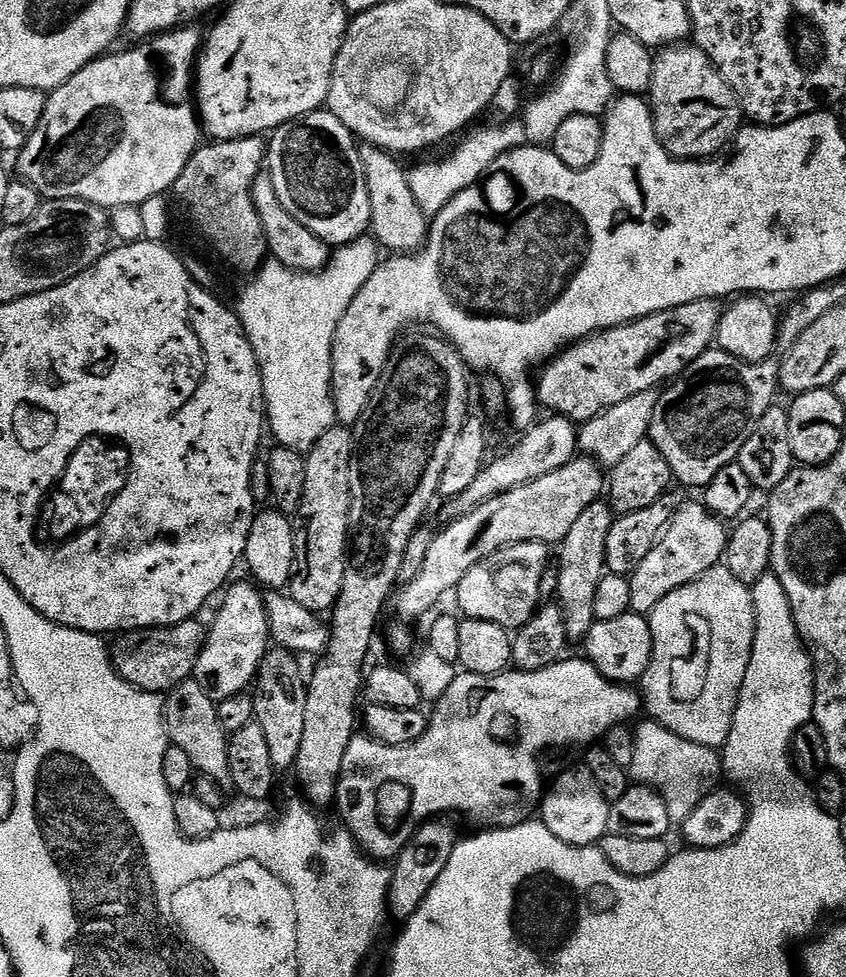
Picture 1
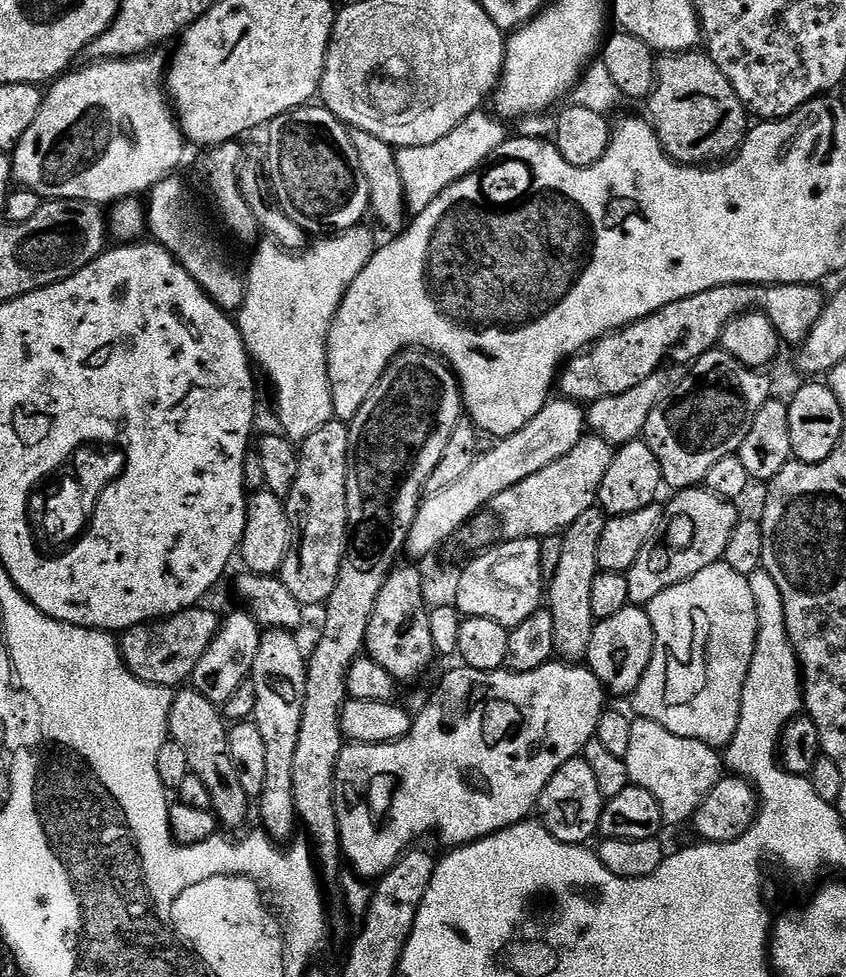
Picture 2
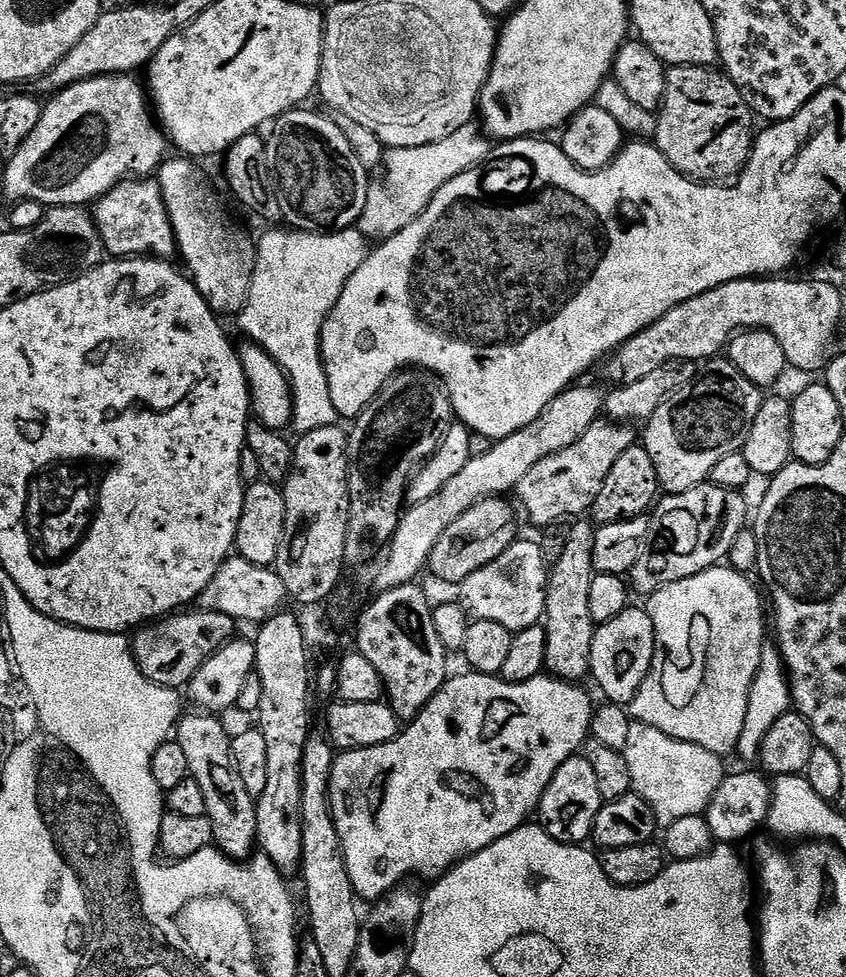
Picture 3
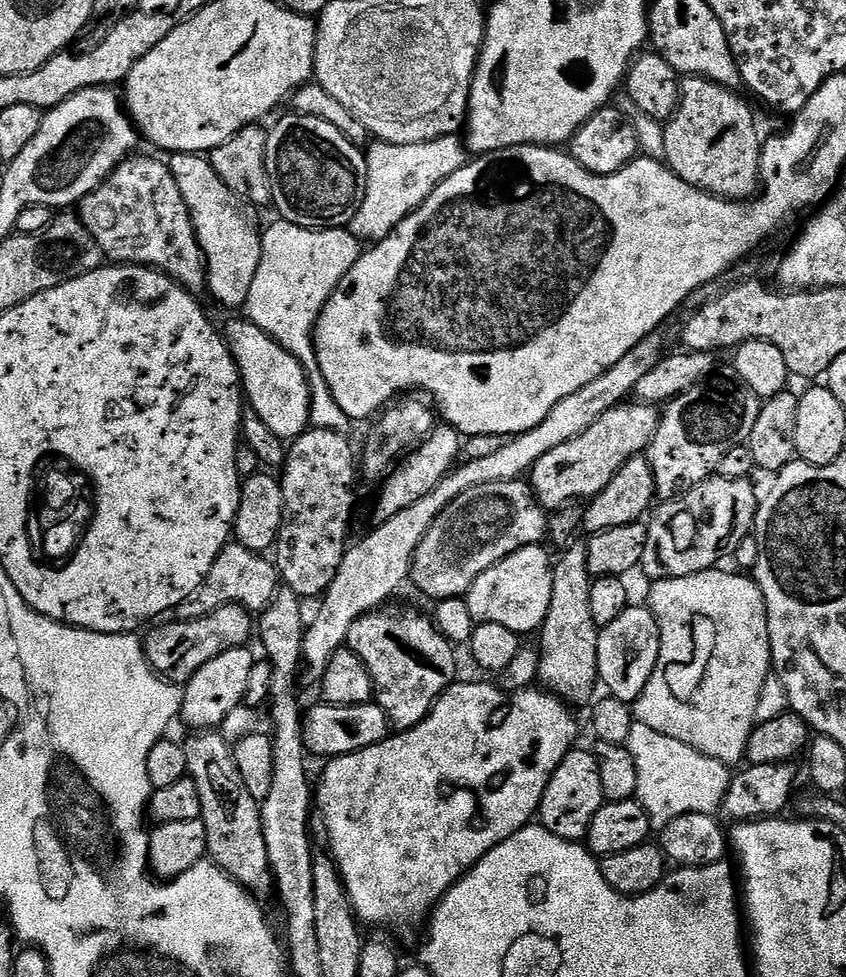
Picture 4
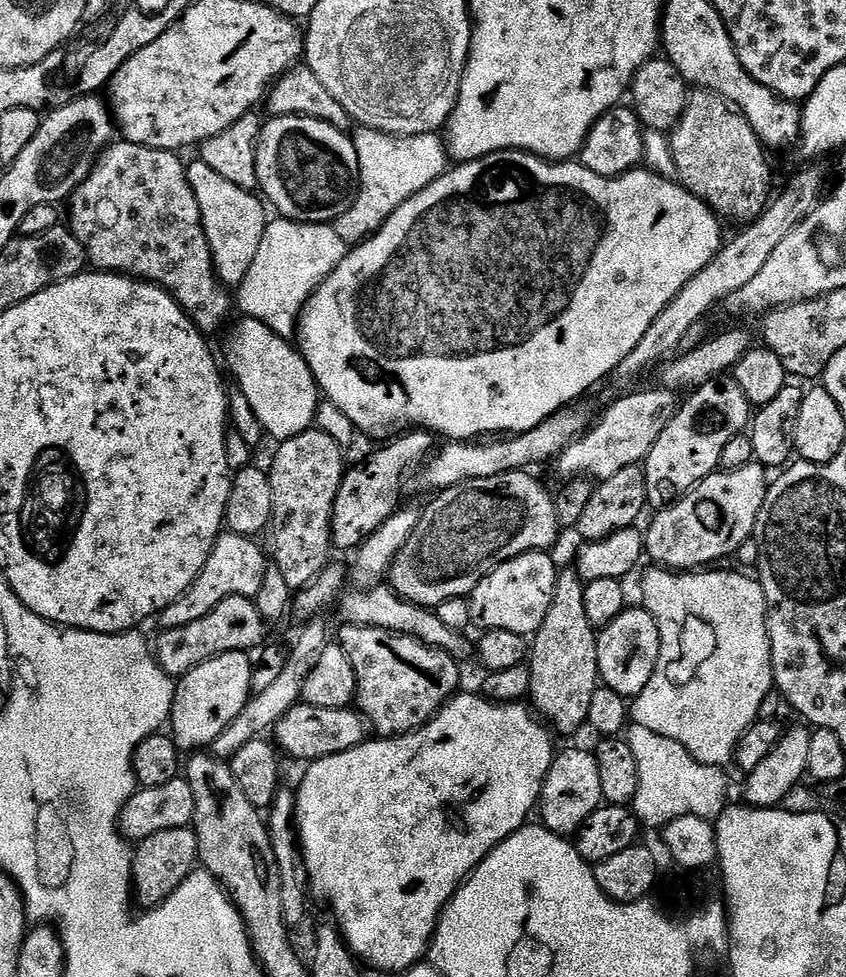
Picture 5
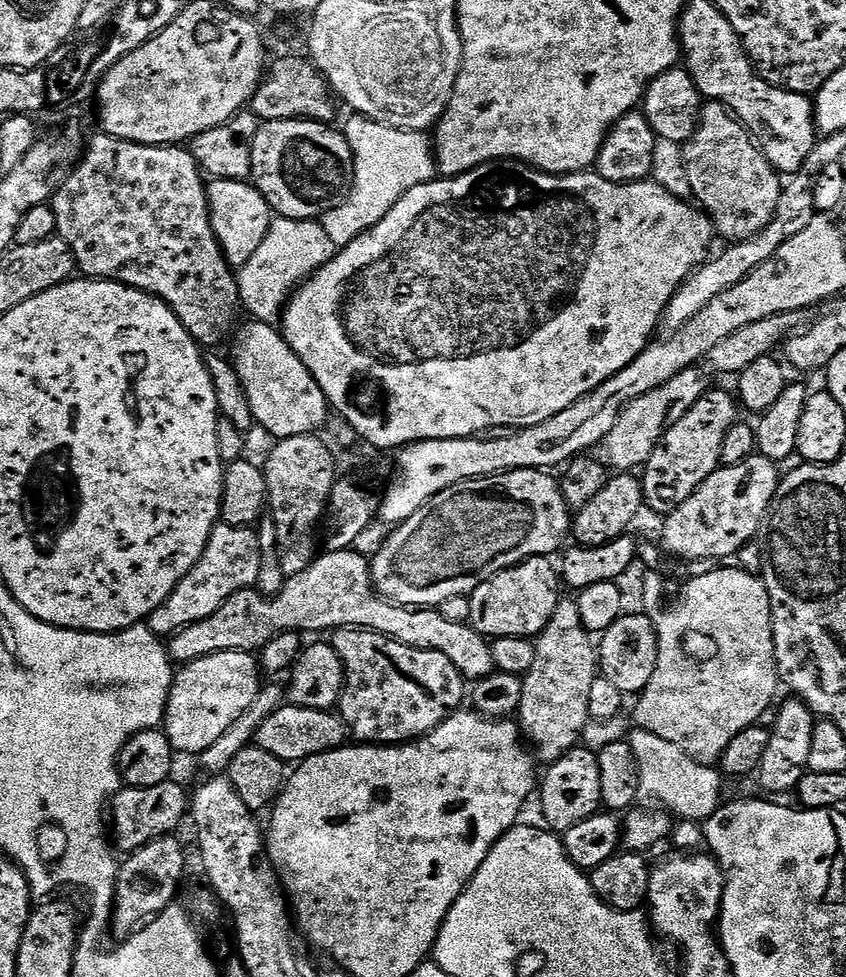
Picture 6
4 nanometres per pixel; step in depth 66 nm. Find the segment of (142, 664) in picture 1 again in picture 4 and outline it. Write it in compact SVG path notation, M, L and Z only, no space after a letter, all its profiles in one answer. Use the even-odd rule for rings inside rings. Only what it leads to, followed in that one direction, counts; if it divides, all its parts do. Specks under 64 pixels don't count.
M227 604L202 618L193 620L173 619L172 624L164 624L161 628L147 629L148 636L143 637L144 653L150 666L169 684L185 685L190 677L206 662L218 658L218 654L226 654L226 650L243 648L254 636L254 616L240 604Z

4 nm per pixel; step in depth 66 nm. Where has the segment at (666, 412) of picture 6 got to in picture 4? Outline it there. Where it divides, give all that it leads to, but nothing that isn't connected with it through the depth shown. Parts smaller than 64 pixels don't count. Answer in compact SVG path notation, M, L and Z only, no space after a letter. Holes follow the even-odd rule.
M625 402L617 408L609 408L598 422L594 422L578 438L570 442L562 442L562 446L554 446L550 454L542 454L530 473L532 491L536 494L536 501L545 510L557 510L567 507L570 502L584 502L597 496L610 483L610 478L618 474L618 470L630 459L641 455L651 444L654 434L660 425L662 415L659 407L639 402Z

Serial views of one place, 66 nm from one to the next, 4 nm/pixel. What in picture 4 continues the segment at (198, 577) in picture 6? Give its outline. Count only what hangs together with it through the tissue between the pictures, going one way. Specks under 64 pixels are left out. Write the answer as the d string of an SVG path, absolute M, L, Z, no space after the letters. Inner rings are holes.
M229 542L222 550L222 554L218 554L214 566L210 566L210 574L206 574L204 584L198 586L198 590L194 590L194 594L190 594L186 602L182 602L175 608L174 616L177 620L202 618L227 604L240 604L249 612L259 614L266 606L270 606L281 584L276 565L267 555L251 552L246 550L246 546Z

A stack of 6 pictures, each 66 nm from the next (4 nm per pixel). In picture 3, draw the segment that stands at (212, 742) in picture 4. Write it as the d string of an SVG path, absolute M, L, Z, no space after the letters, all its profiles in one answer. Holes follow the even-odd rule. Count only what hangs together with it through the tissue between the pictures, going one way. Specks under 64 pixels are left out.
M204 710L193 711L193 716L181 715L174 729L174 739L190 765L190 777L202 786L206 797L206 815L212 827L215 847L231 860L247 861L257 851L256 802L254 797L242 786L238 770L232 757L232 736L224 729L221 717Z

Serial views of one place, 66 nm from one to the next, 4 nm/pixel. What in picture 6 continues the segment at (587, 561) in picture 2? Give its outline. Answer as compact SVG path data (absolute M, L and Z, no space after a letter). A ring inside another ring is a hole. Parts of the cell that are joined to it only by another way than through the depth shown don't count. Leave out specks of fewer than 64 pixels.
M572 598L560 599L556 613L534 643L534 666L522 677L518 723L523 739L534 749L539 763L548 766L581 743L590 719L590 689L598 679L598 648L593 633L582 626L582 614L578 614Z

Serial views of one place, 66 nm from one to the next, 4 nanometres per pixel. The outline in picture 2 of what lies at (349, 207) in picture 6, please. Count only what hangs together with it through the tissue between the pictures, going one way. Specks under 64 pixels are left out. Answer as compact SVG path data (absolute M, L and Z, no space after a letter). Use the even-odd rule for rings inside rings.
M481 110L470 114L470 118L454 126L446 138L438 138L438 142L430 146L414 146L397 151L398 171L402 174L404 200L409 213L419 214L426 210L426 206L430 206L430 202L434 202L434 198L438 198L454 182L473 175L509 139L510 132L504 129L507 127L495 115L487 116L486 113Z

